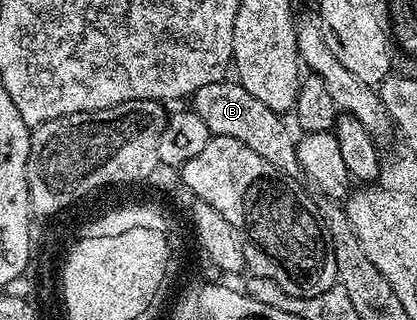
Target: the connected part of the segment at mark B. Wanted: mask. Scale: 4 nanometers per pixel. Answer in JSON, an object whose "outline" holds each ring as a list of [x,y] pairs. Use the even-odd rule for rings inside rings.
{"outline":[[[235,79],[215,81],[206,87],[198,87],[190,98],[191,112],[197,113],[209,132],[218,137],[229,137],[254,151],[254,155],[262,155],[266,163],[278,167],[284,173],[295,174],[298,169],[298,155],[296,154],[297,138],[292,137],[288,125],[281,114],[270,111],[262,99],[254,99],[246,87],[242,87]]]}

